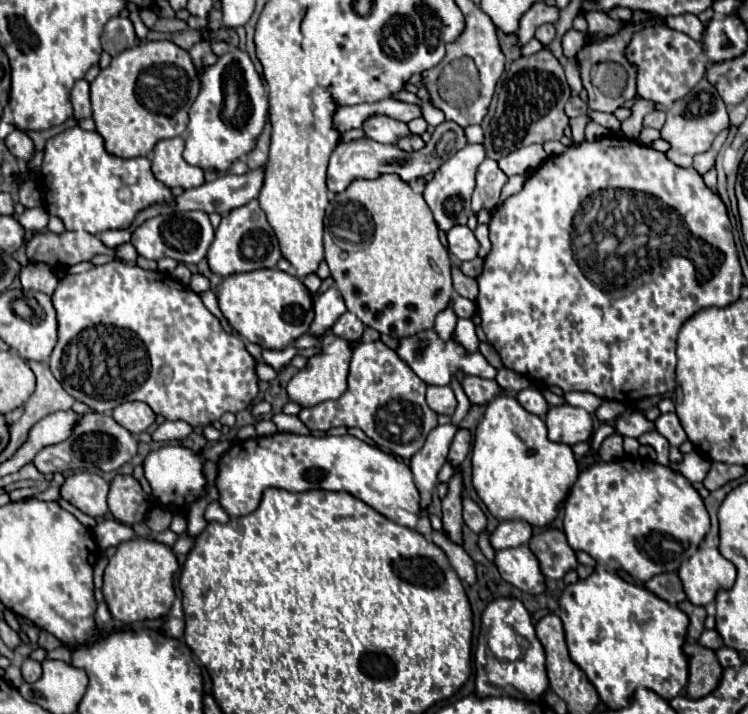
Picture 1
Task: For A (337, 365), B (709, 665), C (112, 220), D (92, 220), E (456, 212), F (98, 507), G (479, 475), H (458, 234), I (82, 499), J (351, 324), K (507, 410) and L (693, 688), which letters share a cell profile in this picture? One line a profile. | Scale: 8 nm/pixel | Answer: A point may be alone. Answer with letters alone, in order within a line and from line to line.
A
B L
C D
E
F I
G K
H
J

